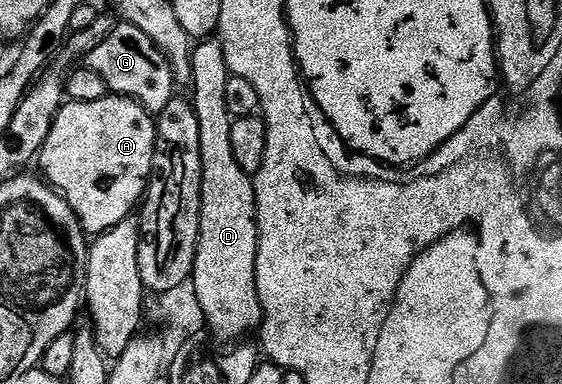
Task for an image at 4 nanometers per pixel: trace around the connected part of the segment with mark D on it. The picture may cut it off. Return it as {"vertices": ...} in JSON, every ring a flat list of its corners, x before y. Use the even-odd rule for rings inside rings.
{"vertices":[[204,39,199,42,192,50,192,83,190,86,190,100,194,111,198,115,198,143,202,151,202,187,200,188,200,234,198,235,198,247,196,248,196,258,194,259,194,267,192,268,192,276,190,280,197,291,198,302,201,303,202,315,204,316,204,324,210,330,213,338,221,337,221,342,236,343,247,333,255,334,260,328,260,324,264,321,264,308,260,302,258,295,258,287,256,286,256,260,258,259,258,223,256,222,256,186,253,178,246,171,242,171,242,167,238,167,238,159,234,159,234,146,230,144,230,127,232,126,233,117,230,111,226,111,226,83,230,74,226,67,226,55,222,51,219,40]]}

